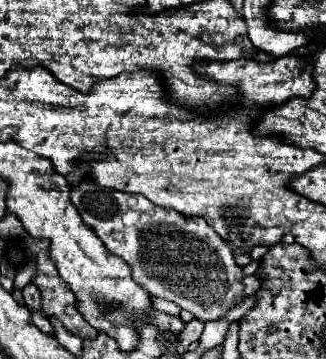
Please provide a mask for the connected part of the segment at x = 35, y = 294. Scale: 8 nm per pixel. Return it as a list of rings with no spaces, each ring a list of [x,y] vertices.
[[[28,283],[22,291],[24,295],[24,303],[30,307],[30,309],[40,309],[40,291],[34,283]]]

